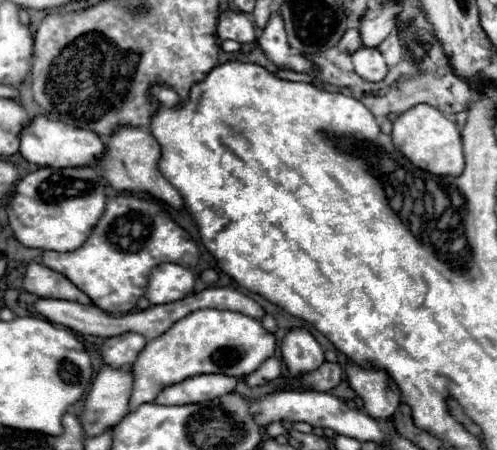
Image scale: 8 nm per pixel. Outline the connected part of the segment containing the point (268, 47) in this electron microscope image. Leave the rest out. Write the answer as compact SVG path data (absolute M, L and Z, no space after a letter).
M270 16L262 36L258 38L258 46L266 54L266 58L276 64L282 70L292 70L292 72L304 72L310 74L314 72L314 62L308 60L304 54L294 52L288 42L286 42L286 30L284 30L284 20L280 16Z

